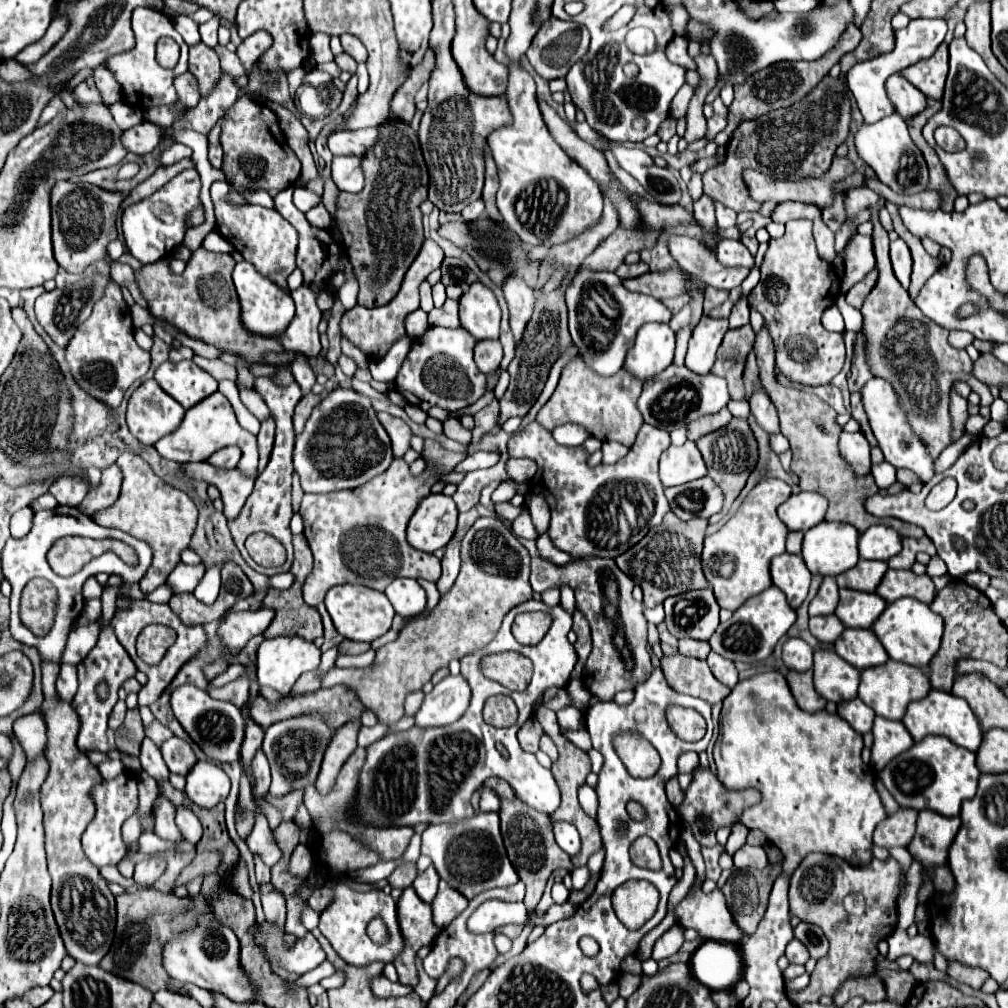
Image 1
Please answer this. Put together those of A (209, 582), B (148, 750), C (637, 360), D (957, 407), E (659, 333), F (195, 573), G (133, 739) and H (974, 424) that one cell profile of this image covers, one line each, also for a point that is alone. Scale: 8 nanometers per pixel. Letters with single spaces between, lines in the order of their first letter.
A
B
C E
D
F
G
H

